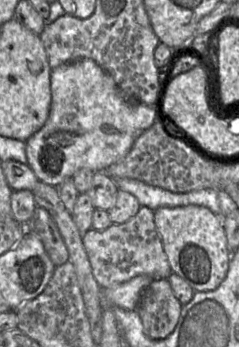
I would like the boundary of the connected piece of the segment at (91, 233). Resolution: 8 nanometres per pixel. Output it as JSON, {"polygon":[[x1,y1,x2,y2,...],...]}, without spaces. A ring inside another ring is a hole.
{"polygon":[[141,206,137,214,124,223,112,223,105,230,89,229,82,235,82,242,101,288,119,285,139,275,167,279,172,273,155,226,154,211,146,206]]}

